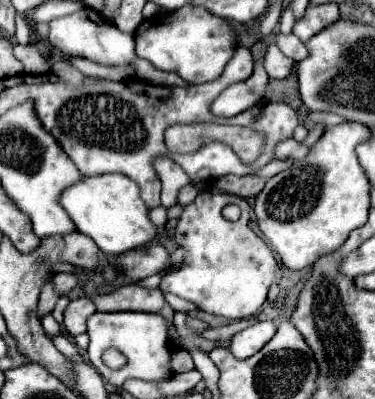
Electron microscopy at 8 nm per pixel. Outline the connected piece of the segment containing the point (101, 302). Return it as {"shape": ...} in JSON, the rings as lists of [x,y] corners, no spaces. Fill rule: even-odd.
{"shape":[[[124,285],[110,295],[92,295],[92,303],[98,311],[148,311],[162,313],[172,321],[172,307],[164,301],[160,289],[144,289],[138,285]]]}

